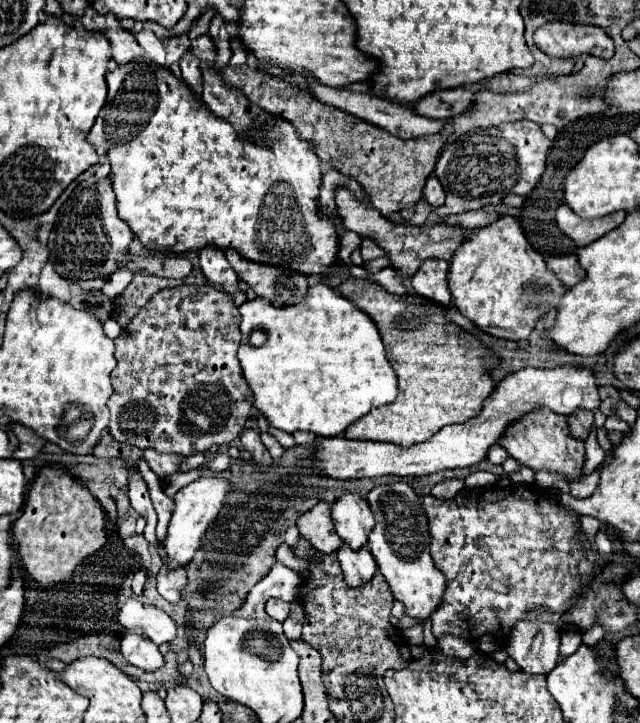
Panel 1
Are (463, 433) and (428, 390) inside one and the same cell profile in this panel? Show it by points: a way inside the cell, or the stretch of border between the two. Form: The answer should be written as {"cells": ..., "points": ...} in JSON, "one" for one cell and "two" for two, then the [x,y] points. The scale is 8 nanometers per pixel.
{"cells":"two","points":[[367,441],[393,443],[404,447],[427,442],[441,428],[451,424],[462,424],[478,416],[482,412],[484,403],[496,388],[496,384]]}

